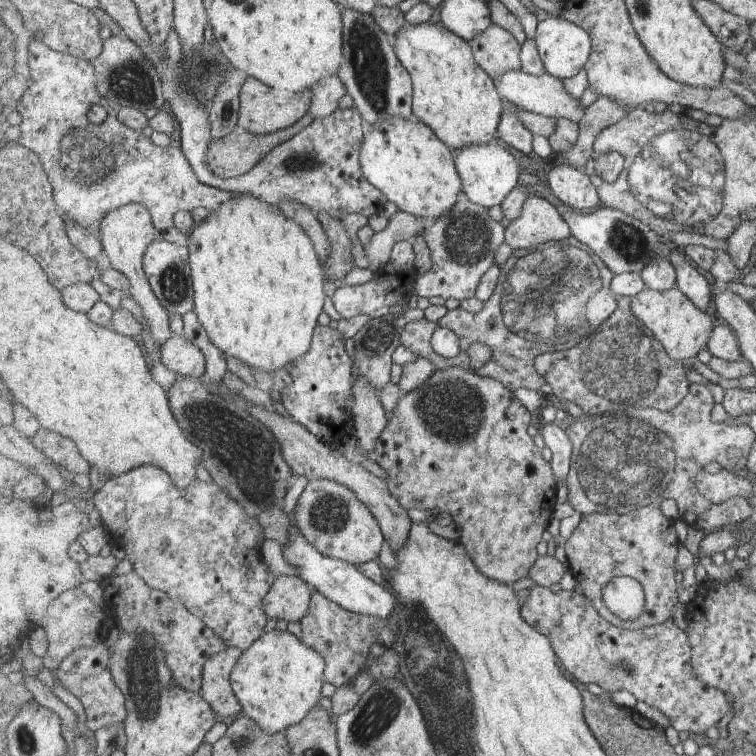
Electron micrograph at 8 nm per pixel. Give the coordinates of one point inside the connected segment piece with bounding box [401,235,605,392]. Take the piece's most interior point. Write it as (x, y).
(540, 304)

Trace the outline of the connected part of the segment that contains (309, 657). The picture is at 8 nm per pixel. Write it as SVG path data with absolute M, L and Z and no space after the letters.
M274 630L265 633L243 652L231 675L243 714L269 733L285 731L301 722L315 705L324 701L321 688L326 682L326 663L317 649L307 646L291 632Z

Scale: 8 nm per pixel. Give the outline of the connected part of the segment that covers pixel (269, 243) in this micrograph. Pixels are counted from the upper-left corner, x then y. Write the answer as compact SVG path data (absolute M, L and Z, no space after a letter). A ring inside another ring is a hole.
M253 193L233 195L232 199L210 212L203 224L192 228L187 247L196 288L193 311L211 343L224 356L240 358L252 367L273 374L310 351L317 320L328 303L325 295L328 276L314 240L295 219Z

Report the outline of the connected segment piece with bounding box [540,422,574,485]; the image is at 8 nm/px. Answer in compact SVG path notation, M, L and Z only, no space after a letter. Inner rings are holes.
M553 422L541 423L540 432L544 438L545 446L552 451L550 463L556 473L556 478L567 485L574 450L568 431L559 423Z

